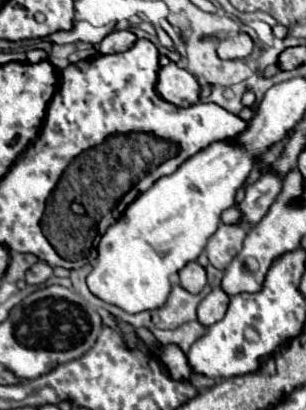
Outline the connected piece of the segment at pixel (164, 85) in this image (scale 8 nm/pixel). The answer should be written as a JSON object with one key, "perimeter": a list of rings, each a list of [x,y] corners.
{"perimeter":[[[174,63],[162,67],[158,73],[158,95],[176,107],[190,107],[198,103],[198,87],[198,81]]]}

